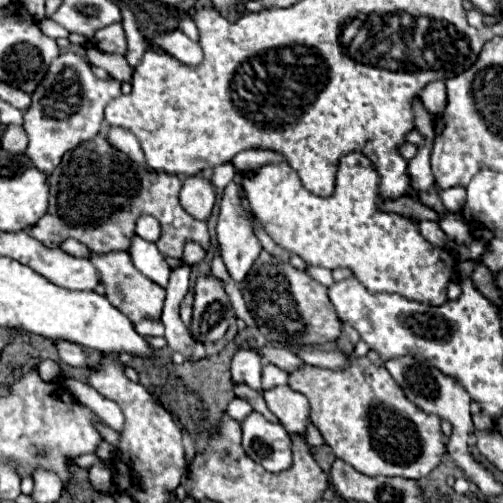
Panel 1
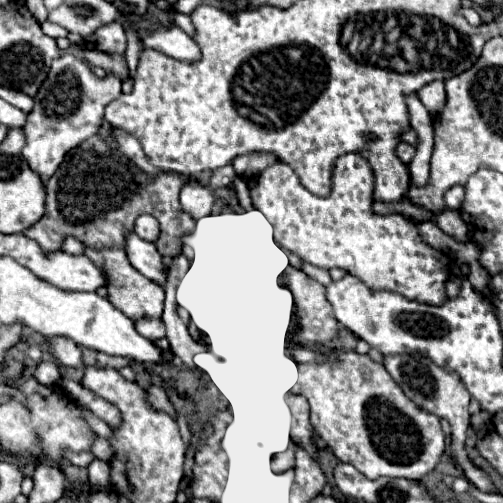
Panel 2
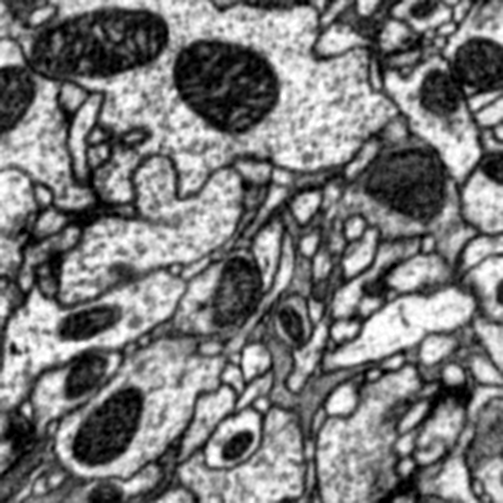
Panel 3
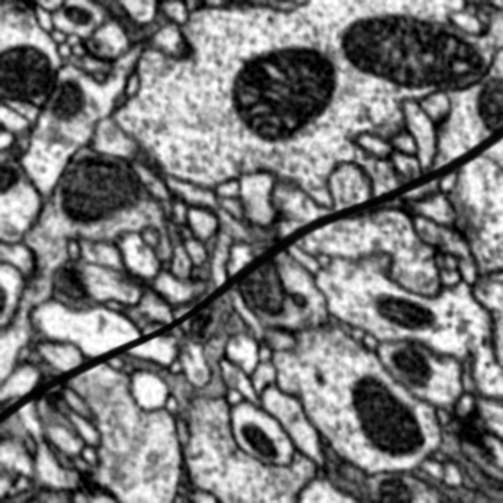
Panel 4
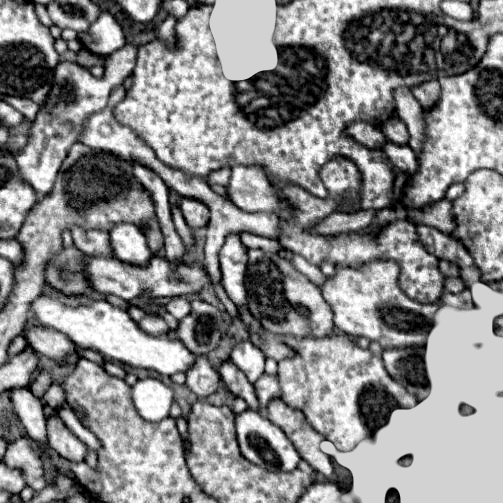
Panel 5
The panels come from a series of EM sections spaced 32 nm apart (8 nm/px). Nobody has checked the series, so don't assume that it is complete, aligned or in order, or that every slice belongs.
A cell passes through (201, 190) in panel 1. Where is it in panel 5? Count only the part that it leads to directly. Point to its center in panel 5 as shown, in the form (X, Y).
(197, 215)

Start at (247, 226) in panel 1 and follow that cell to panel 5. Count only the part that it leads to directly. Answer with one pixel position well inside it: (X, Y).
(234, 257)

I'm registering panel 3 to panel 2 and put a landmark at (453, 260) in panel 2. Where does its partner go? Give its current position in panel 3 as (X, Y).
(47, 261)

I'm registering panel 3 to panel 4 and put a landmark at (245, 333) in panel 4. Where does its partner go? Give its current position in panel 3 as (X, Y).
(253, 340)

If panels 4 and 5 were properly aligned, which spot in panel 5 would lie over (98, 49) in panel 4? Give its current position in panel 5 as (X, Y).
(95, 44)

